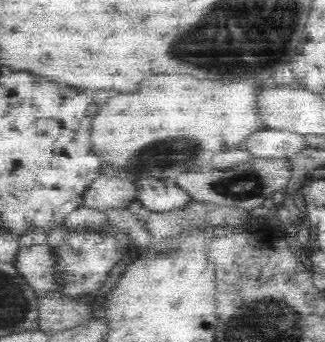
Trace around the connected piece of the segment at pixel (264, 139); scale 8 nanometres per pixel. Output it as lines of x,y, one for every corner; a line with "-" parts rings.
268,128
248,137
241,145
244,146
252,151
255,158
290,158
300,153
307,144
300,133

